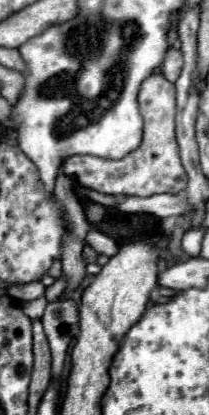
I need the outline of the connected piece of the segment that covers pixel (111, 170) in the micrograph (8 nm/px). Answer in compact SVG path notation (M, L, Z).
M149 75L139 91L139 109L145 121L143 143L139 149L123 159L101 159L93 155L71 155L63 161L59 173L75 177L85 187L99 193L111 195L137 195L151 197L151 175L183 175L183 165L179 159L179 147L175 141L175 85L163 75Z

